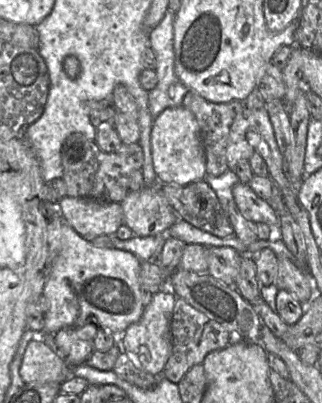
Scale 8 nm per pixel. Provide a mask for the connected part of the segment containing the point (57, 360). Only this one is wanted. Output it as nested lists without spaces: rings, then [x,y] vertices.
[[[32,339],[26,347],[19,373],[25,383],[62,384],[72,375],[72,369],[44,340]]]

